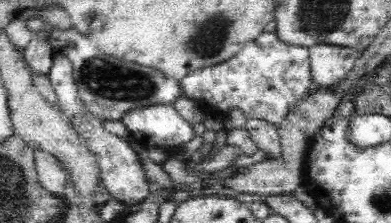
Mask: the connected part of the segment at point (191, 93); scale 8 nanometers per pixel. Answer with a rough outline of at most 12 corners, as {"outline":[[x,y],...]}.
{"outline":[[261,33],[181,95],[277,130],[314,90],[308,48]]}

